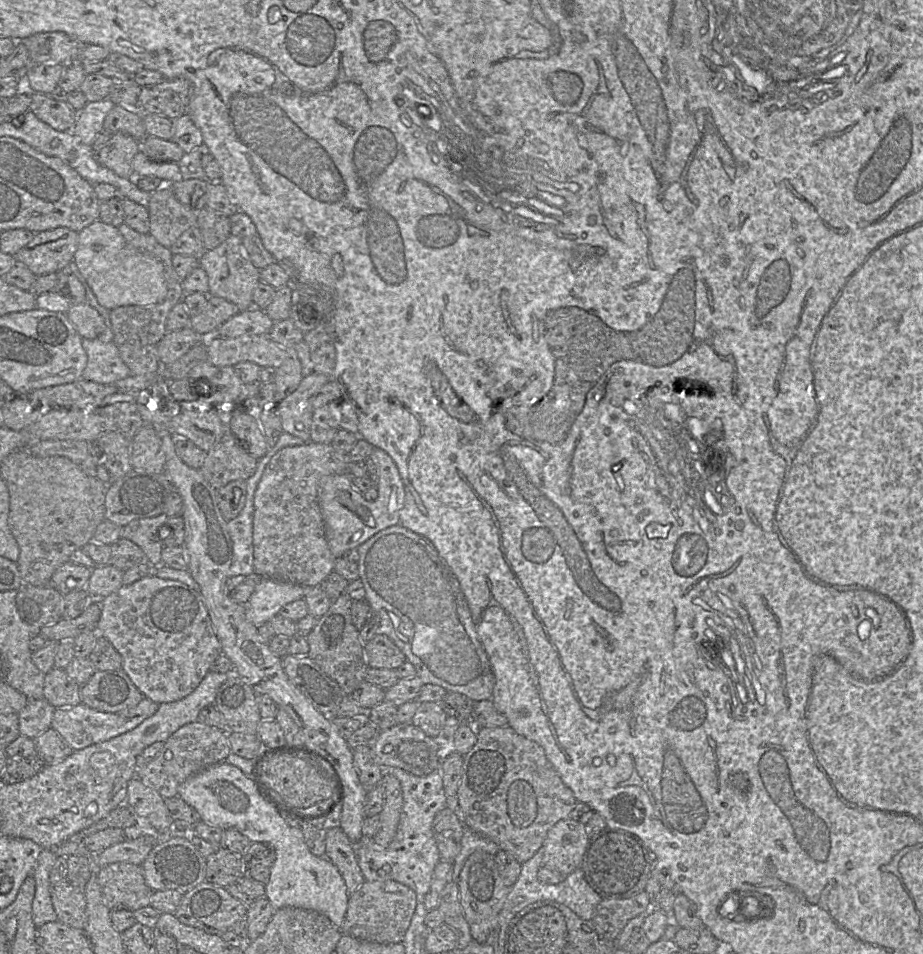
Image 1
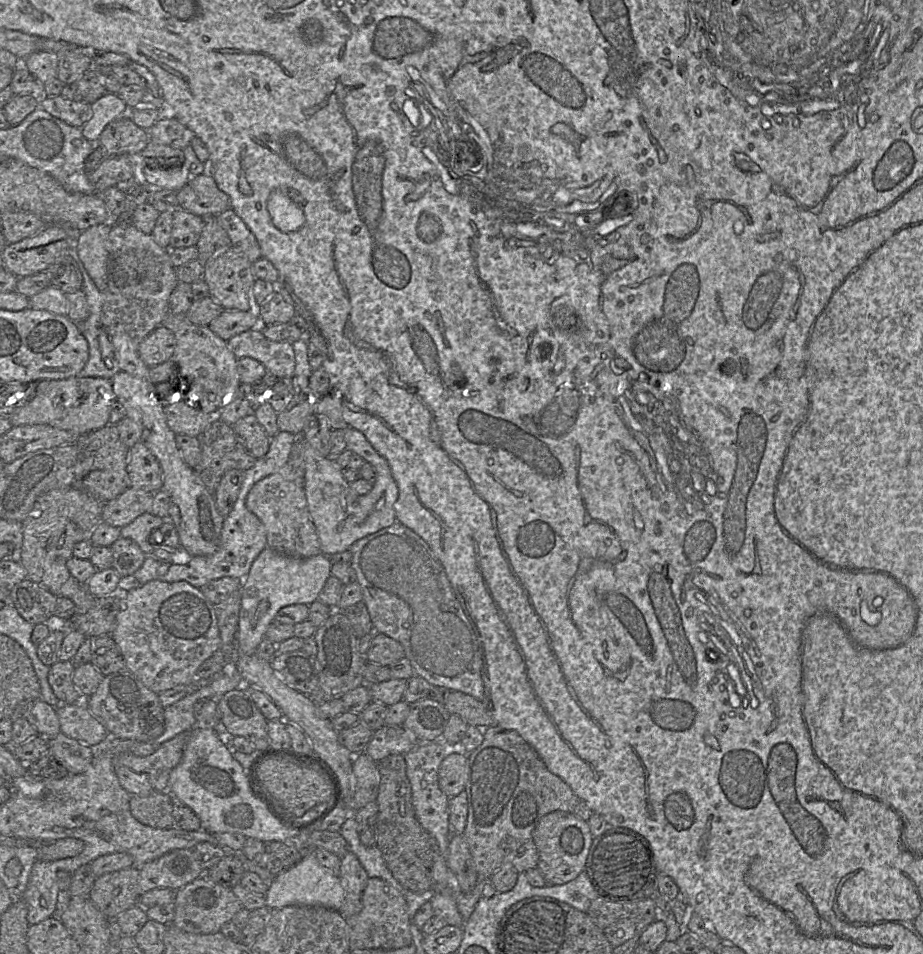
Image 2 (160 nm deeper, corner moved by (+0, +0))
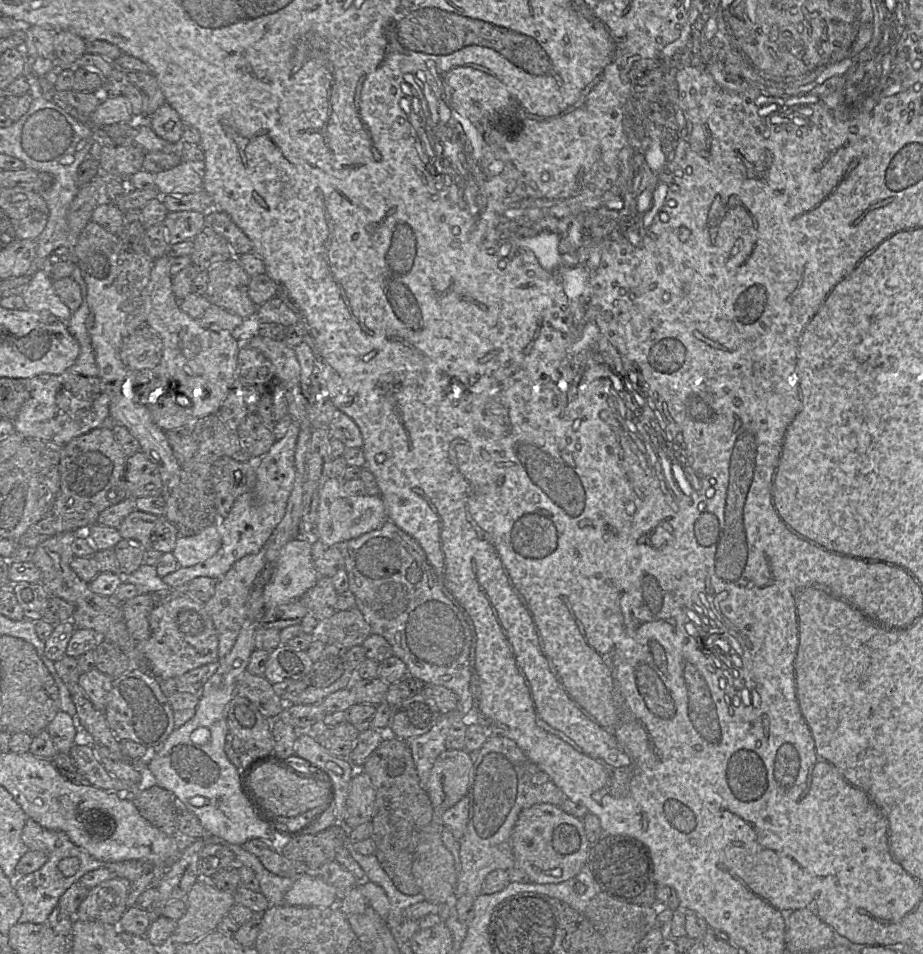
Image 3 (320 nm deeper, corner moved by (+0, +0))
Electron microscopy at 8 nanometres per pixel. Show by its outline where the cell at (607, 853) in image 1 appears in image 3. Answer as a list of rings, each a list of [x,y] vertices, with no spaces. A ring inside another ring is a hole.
[[[603,834],[596,842],[589,842],[589,855],[587,864],[593,877],[599,885],[601,892],[619,900],[643,906],[656,906],[657,884],[654,879],[654,872],[650,853],[640,844],[638,839],[626,836],[613,836]]]

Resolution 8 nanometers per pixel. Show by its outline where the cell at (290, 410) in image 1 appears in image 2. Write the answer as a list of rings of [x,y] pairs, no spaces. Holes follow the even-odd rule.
[[[346,427],[343,435],[347,450],[370,463],[376,470],[377,479],[368,494],[356,494],[334,459],[321,456],[317,450],[305,442],[306,500],[319,537],[321,552],[326,556],[347,551],[356,541],[390,527],[396,522],[394,504],[398,499],[399,491],[388,462],[373,448],[362,432]]]

